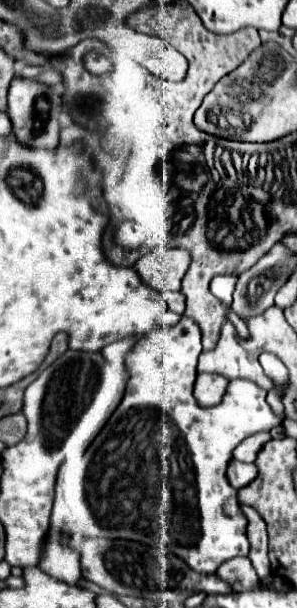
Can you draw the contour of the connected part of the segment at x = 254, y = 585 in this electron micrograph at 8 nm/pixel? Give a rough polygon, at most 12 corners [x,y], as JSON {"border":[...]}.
{"border":[[247,557],[225,561],[217,569],[233,591],[261,589]]}

